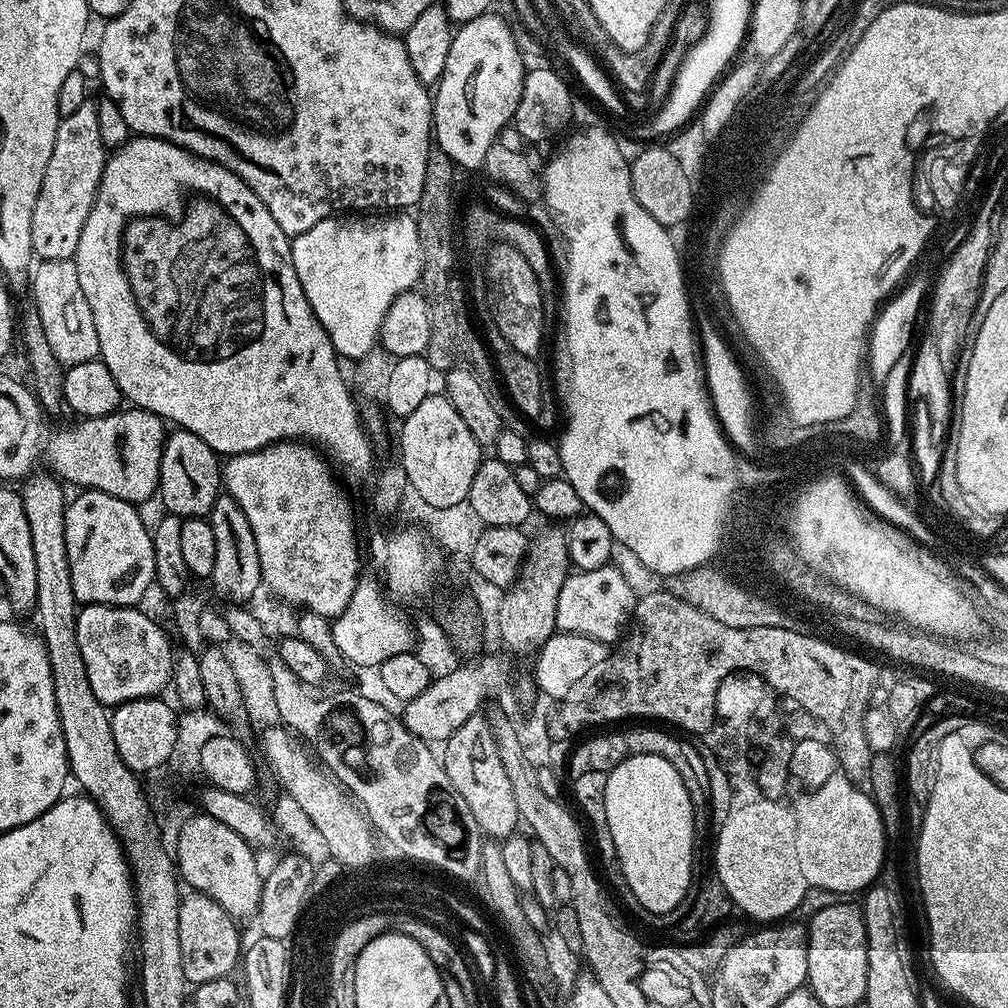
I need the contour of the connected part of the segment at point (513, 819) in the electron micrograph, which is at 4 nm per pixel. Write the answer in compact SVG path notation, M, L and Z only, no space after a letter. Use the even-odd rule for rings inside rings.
M480 714L471 716L469 720L462 722L462 726L458 726L458 730L454 730L451 738L443 741L442 748L446 778L454 782L454 790L458 790L466 806L470 806L470 814L474 814L474 822L478 822L481 833L496 842L513 835L521 823L521 818L487 719Z

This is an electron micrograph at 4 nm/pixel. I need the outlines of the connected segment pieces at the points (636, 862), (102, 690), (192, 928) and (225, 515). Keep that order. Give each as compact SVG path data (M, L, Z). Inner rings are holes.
M642 754L641 756L626 758L621 764L614 766L612 771L608 773L602 785L602 803L606 810L606 826L610 826L610 838L614 838L614 850L618 854L618 862L622 866L622 874L634 894L637 905L641 909L644 907L646 911L653 912L656 916L667 917L682 901L682 898L686 896L687 888L694 883L691 876L691 858L692 851L694 850L694 836L696 834L694 810L690 802L690 794L686 794L686 786L682 782L678 770L674 770L674 766L670 766L670 762L666 762L666 758L655 756L654 754Z
M85 604L77 611L76 629L78 630L78 650L82 650L82 662L86 665L86 678L90 678L90 687L94 689L94 695L97 696L98 702L102 702L105 706L115 706L124 704L127 700L146 700L156 698L161 695L160 692L164 687L169 687L170 681L174 676L174 651L172 652L172 644L168 641L168 636L147 616L141 609L136 606L119 608L113 604Z
M189 891L181 899L178 910L178 946L182 946L182 974L186 974L189 985L214 982L233 975L242 960L242 943L237 921L201 892Z
M221 494L214 502L210 513L210 523L214 530L214 542L218 542L218 558L214 558L214 570L210 577L212 588L228 600L229 605L244 606L252 600L262 587L262 566L258 562L258 542L254 542L254 530L246 522L246 514L234 502L234 498Z

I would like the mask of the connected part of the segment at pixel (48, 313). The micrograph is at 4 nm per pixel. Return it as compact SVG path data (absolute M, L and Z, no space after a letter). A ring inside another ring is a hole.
M75 259L40 260L34 268L31 292L39 317L44 320L46 339L58 362L71 366L99 357L98 330L94 330L94 314L90 314L90 302L86 302L86 294L82 294L82 285L78 282Z

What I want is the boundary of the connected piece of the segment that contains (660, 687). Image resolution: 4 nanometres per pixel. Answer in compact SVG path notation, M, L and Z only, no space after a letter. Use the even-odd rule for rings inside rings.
M667 590L646 593L637 599L632 627L636 629L632 648L640 652L640 664L636 664L636 660L624 660L624 688L628 688L628 692L624 692L620 708L616 708L616 704L604 704L604 716L608 716L608 712L612 712L612 716L616 716L616 712L631 712L634 718L653 716L652 720L656 722L667 717L672 726L679 727L679 731L684 734L689 729L705 728L713 714L712 707L718 703L716 691L725 683L726 674L747 666L755 670L757 677L764 676L763 683L769 689L784 689L803 701L820 719L827 720L829 728L835 733L836 746L840 749L844 768L848 769L854 787L863 790L870 788L870 764L874 754L864 741L862 718L870 706L871 700L868 699L876 688L876 668L867 660L867 655L859 651L847 652L828 640L807 636L804 630L774 629L772 626L757 626L753 629L724 626Z

